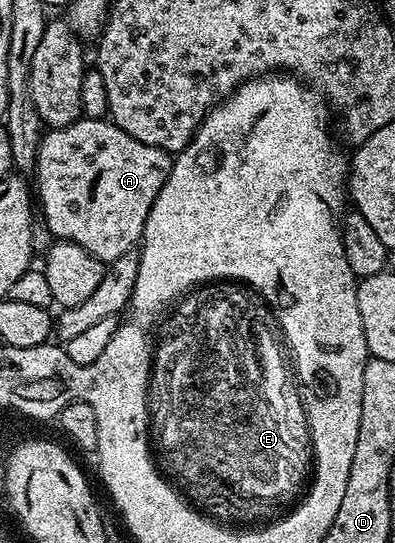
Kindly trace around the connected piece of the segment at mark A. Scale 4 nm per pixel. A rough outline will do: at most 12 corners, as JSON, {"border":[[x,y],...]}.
{"border":[[109,118],[39,142],[48,232],[133,251],[171,153]]}

